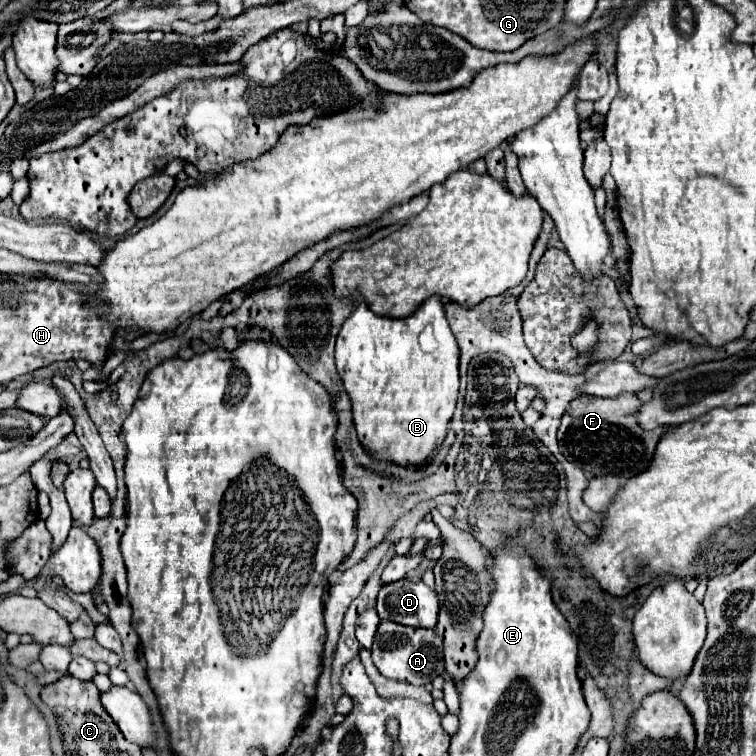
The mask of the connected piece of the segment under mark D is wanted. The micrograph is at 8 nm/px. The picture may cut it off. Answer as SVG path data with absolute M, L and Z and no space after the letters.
M412 576L386 584L378 592L378 616L404 626L434 628L438 608L440 604L436 592Z

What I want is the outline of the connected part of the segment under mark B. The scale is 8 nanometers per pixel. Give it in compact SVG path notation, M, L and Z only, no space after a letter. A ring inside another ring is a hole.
M440 296L424 300L410 316L376 316L360 302L336 338L336 368L352 398L362 446L380 460L422 464L440 448L458 398L460 350L446 322Z

